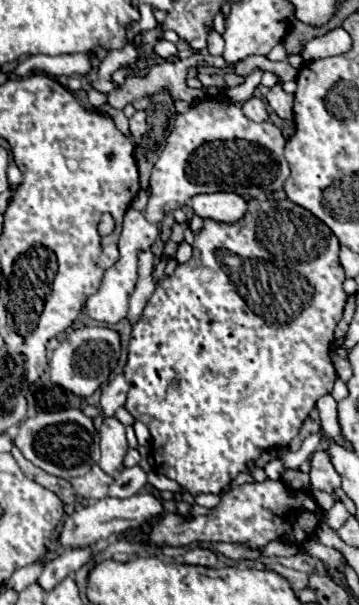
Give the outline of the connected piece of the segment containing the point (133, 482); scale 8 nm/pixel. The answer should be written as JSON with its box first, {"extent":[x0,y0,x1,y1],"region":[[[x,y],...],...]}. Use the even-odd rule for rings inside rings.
{"extent":[108,466,148,498],"region":[[[142,466],[124,468],[122,472],[118,472],[114,476],[114,482],[112,482],[108,494],[116,496],[116,498],[130,498],[146,486],[146,476],[148,474],[142,470]]]}

